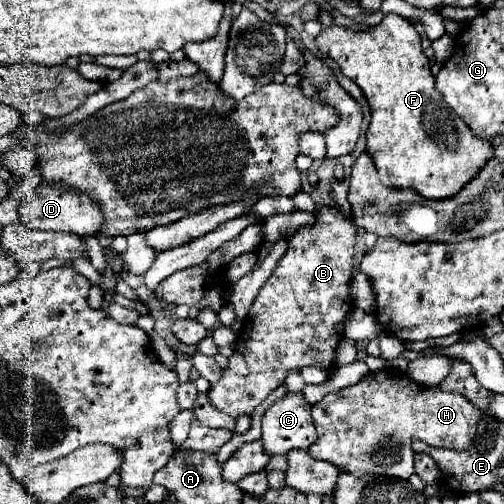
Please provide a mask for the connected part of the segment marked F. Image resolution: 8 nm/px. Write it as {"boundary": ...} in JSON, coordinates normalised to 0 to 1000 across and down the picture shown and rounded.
{"boundary":[[[768,28],[752,52],[740,52],[728,63],[700,63],[673,52],[641,56],[625,75],[629,95],[641,111],[669,123],[677,143],[696,155],[724,187],[736,214],[736,246],[728,258],[728,306],[740,313],[752,357],[776,373],[815,373],[847,397],[883,397],[903,389],[954,341],[954,333],[978,313],[970,282],[950,278],[931,250],[875,198],[875,187],[863,175],[863,155],[855,147],[855,127],[835,95],[835,75],[823,52],[788,32]]]}

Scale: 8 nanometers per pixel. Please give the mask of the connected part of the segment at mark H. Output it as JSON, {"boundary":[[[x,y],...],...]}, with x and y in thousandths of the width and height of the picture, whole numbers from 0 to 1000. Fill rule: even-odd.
{"boundary":[[[760,730],[752,738],[732,738],[716,758],[688,766],[669,778],[653,778],[621,810],[621,837],[629,849],[629,877],[613,889],[617,909],[645,913],[700,944],[776,944],[808,952],[823,940],[823,897],[815,873],[835,873],[851,885],[923,893],[942,869],[942,853],[958,833],[958,817],[946,813],[931,794],[919,794],[907,778],[879,778],[871,766],[831,766],[804,738]]]}

